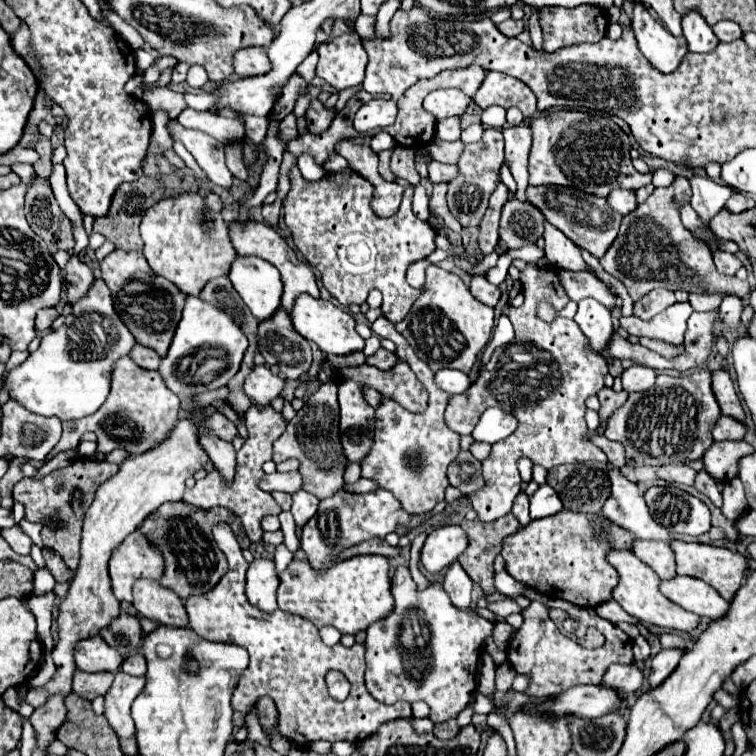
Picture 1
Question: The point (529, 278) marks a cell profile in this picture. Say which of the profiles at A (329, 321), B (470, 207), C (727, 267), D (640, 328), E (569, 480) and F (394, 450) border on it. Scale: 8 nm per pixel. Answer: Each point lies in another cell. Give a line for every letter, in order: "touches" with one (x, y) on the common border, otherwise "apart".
A: apart
B: apart
C: apart
D: apart
E: touches (578, 462)
F: touches (445, 420)

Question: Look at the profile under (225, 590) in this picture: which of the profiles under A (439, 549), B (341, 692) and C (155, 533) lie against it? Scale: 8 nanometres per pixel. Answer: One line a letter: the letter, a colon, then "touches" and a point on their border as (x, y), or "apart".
A: apart
B: touches (347, 681)
C: touches (222, 553)

